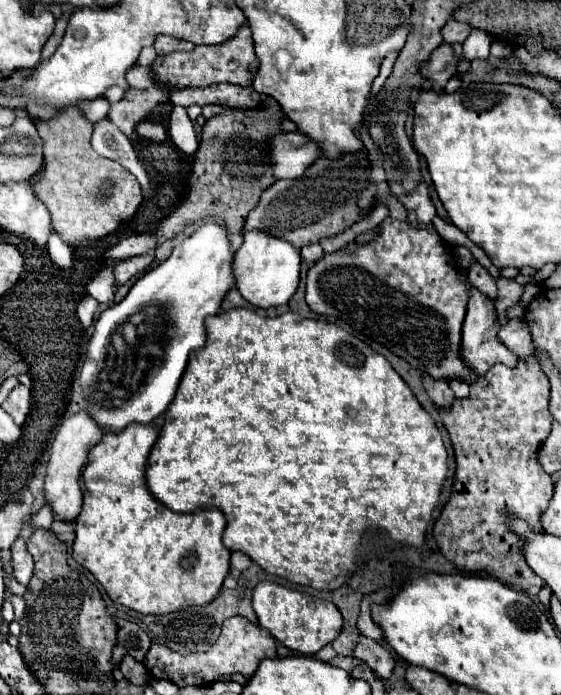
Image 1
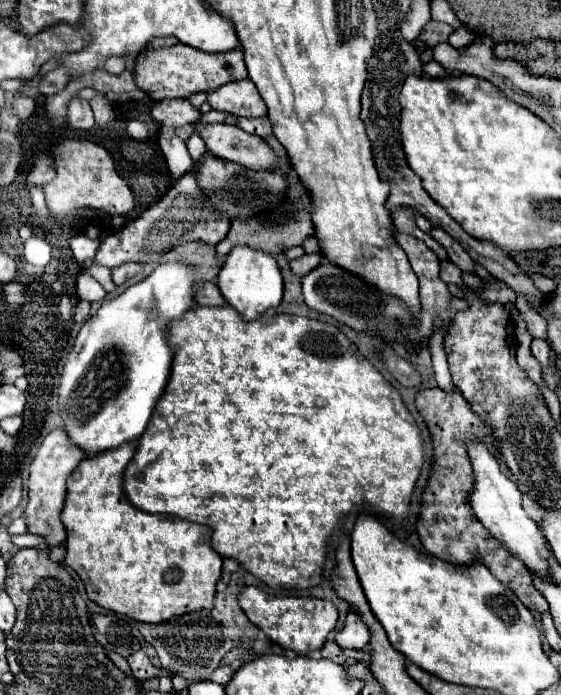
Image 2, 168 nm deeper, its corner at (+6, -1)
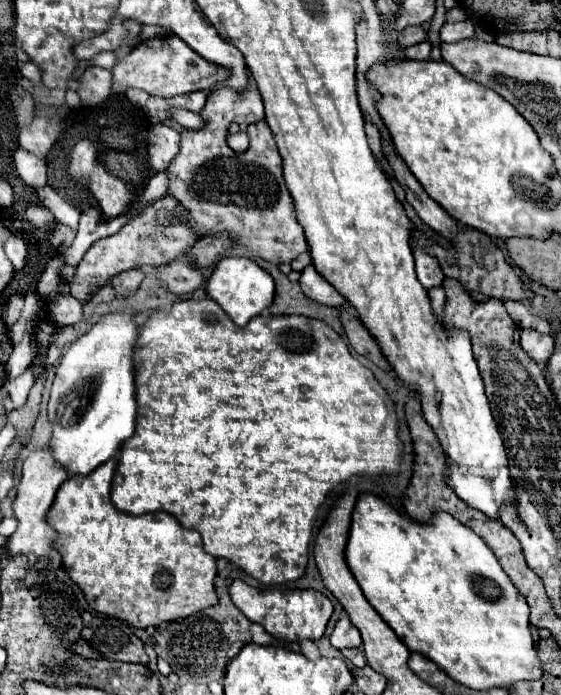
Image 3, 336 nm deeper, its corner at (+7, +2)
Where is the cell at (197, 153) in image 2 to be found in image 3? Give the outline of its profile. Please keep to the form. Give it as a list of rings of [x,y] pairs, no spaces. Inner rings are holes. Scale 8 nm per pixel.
[[[155,124],[149,132],[149,162],[153,170],[167,166],[179,152],[179,132],[165,124]]]

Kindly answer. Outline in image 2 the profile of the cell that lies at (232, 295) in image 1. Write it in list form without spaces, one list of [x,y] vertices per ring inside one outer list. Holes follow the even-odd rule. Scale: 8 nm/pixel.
[[[202,283],[196,291],[196,303],[198,305],[208,305],[208,307],[216,307],[216,305],[226,305],[226,299],[220,295],[218,287],[214,283]]]

